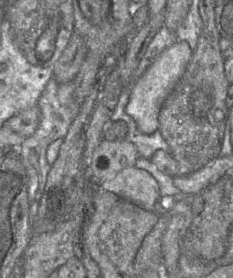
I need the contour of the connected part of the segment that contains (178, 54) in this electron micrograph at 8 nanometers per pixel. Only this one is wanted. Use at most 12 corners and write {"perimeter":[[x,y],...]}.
{"perimeter":[[177,41],[132,89],[126,113],[143,134],[159,130],[160,109],[192,52]]}

